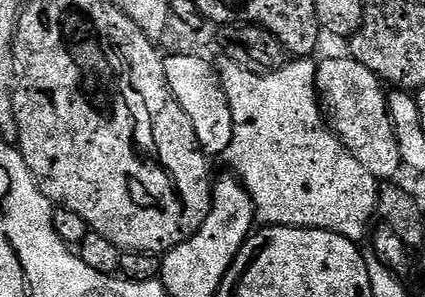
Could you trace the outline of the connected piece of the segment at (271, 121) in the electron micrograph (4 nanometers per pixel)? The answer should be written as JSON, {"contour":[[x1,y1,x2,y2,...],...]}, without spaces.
{"contour":[[296,58,282,70,265,76,250,74,230,59,215,61,216,71,230,102,230,114,234,118,234,138,226,153,226,161,237,180,244,185,256,208,256,220,264,226,277,228,317,228,338,234,347,240,363,241,368,223,377,215,378,181,371,176,346,150,346,146,332,133,320,111,320,98,316,95,317,61,312,58]]}

